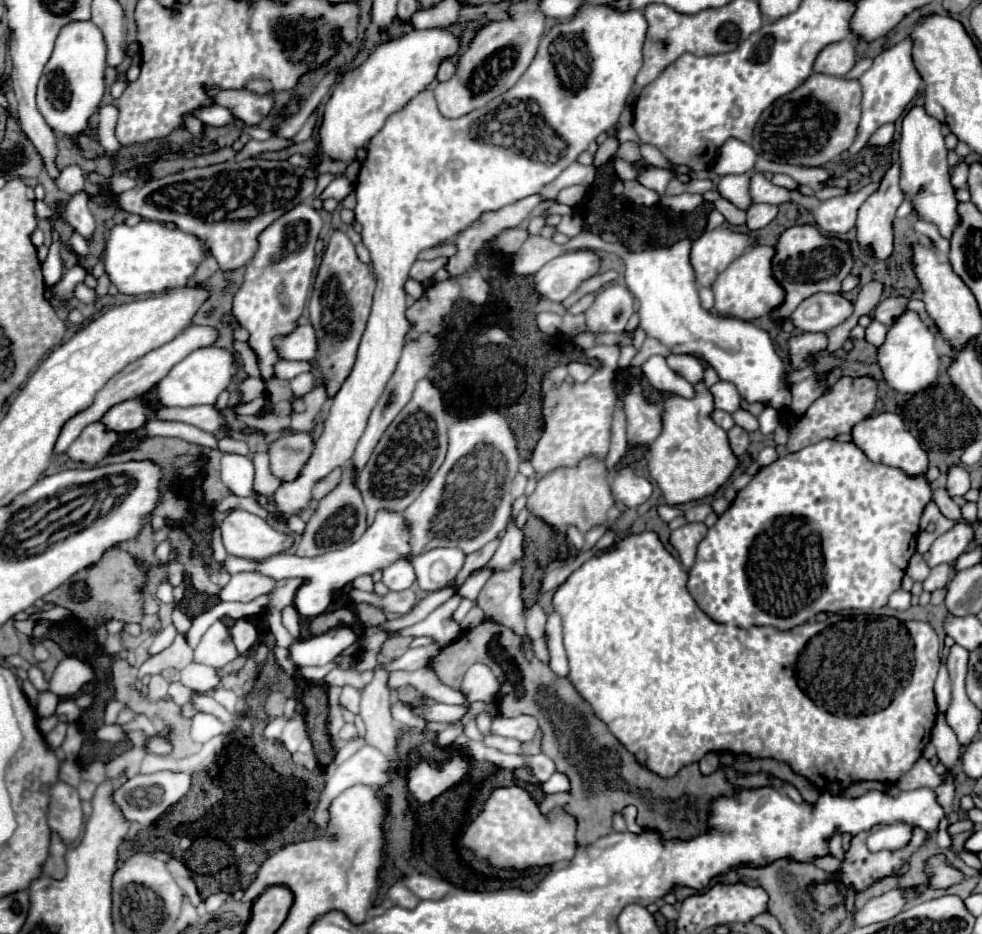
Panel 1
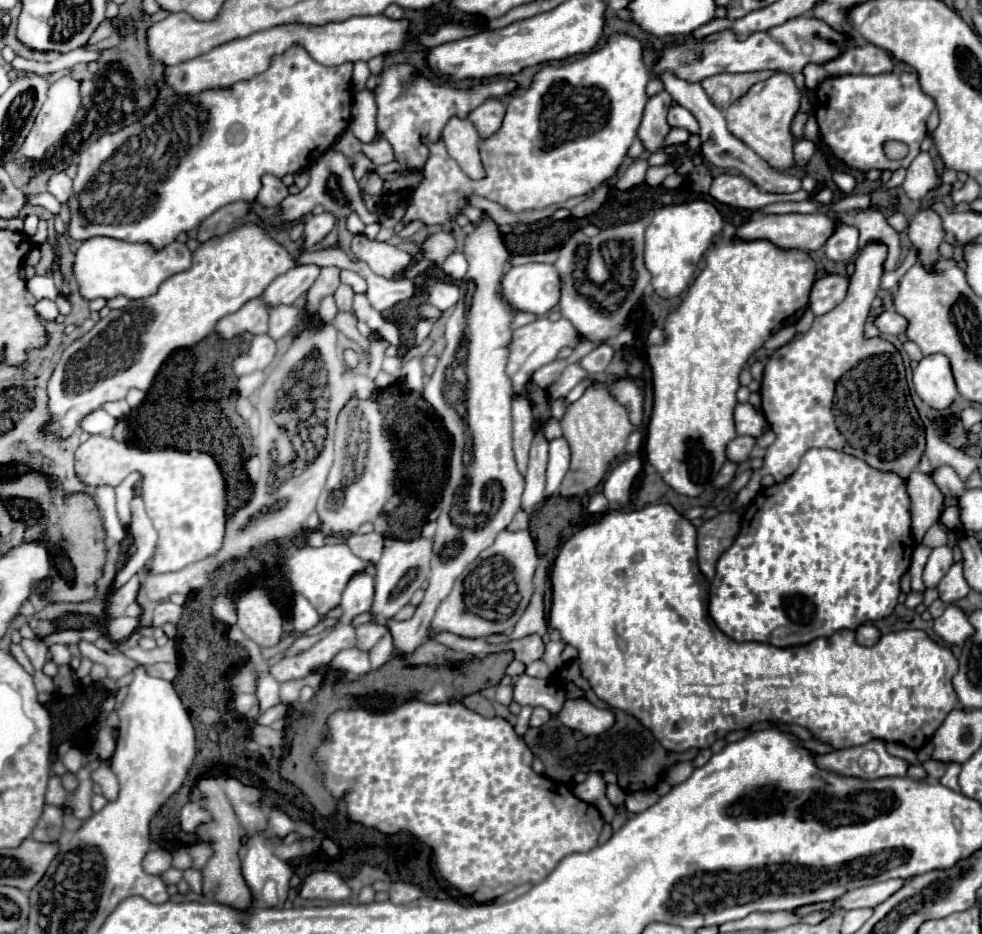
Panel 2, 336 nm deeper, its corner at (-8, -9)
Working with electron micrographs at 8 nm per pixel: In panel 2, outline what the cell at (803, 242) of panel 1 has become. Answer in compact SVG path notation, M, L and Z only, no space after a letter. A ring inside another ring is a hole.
M835 272L817 278L809 300L809 308L813 310L813 314L815 316L825 314L831 308L835 308L839 302L843 302L847 294L847 284L849 284L849 278Z

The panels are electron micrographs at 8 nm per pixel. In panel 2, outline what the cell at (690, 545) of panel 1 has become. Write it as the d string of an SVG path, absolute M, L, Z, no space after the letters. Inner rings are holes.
M737 512L717 514L715 518L703 522L697 528L697 562L699 570L705 574L707 580L713 580L717 558L733 544L737 532L739 532Z

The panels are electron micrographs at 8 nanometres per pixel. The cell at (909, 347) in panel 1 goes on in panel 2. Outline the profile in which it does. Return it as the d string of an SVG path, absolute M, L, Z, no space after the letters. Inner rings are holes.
M931 354L921 358L917 368L913 370L913 386L917 390L917 396L931 408L949 408L957 396L957 388L947 356Z

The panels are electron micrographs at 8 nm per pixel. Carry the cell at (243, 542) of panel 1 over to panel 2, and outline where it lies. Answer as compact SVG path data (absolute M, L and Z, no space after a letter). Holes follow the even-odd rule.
M309 544L291 546L281 554L281 558L289 568L293 590L303 594L319 614L327 614L331 608L335 608L341 602L341 592L349 578L357 572L363 572L367 566L349 550L347 544L325 544L321 548L313 548Z

